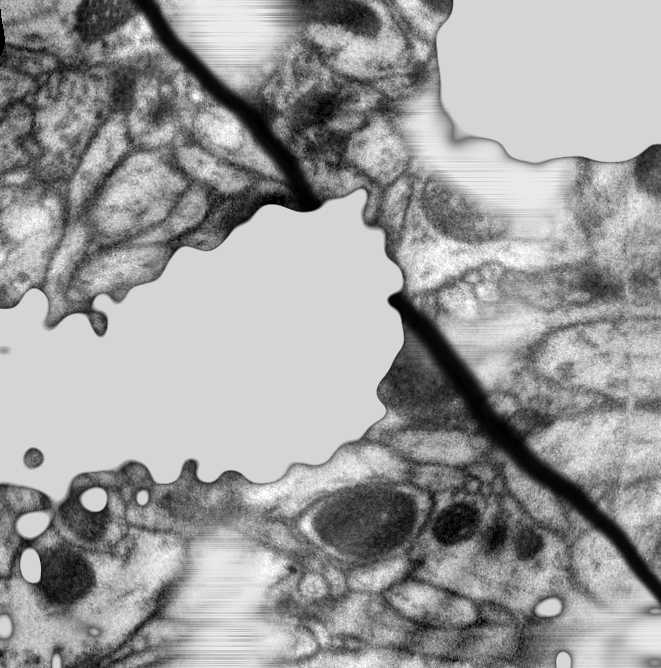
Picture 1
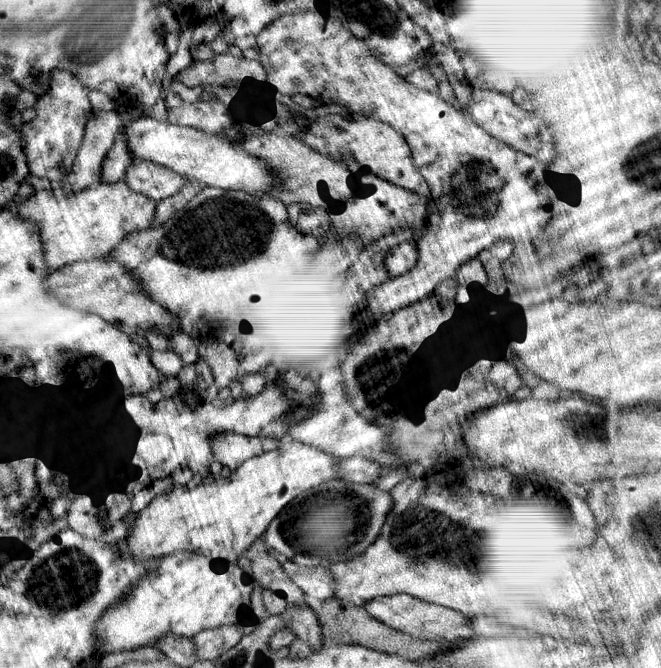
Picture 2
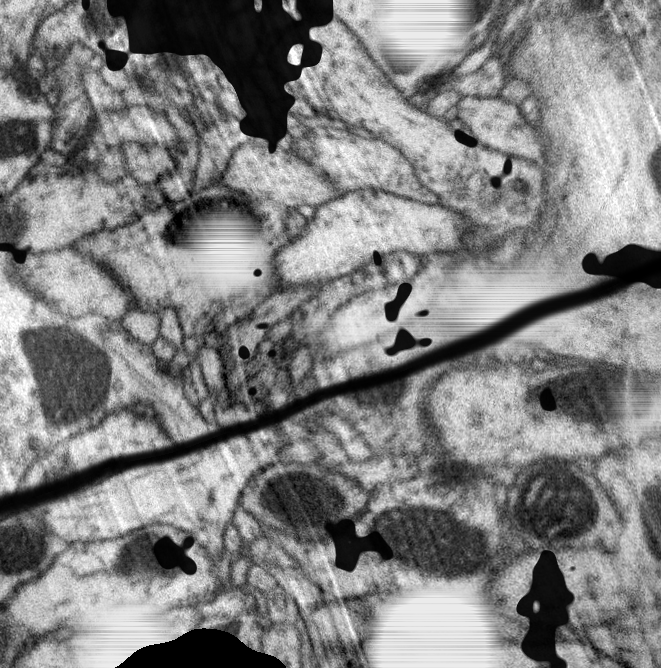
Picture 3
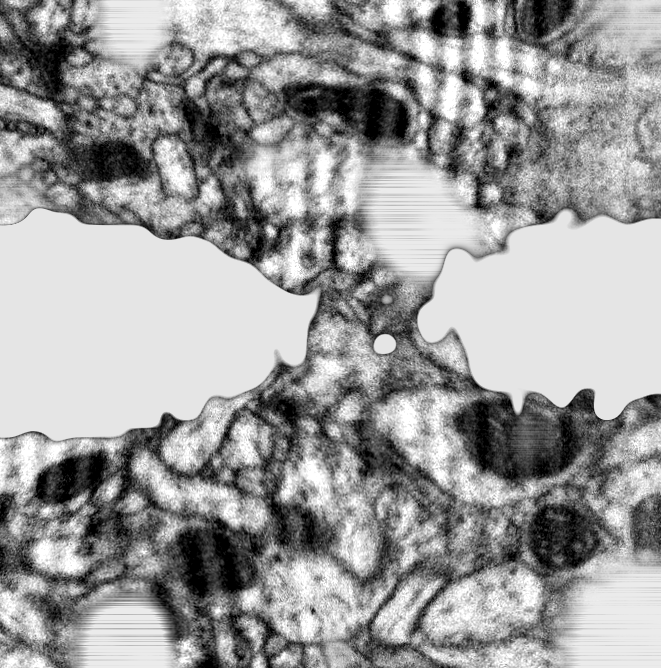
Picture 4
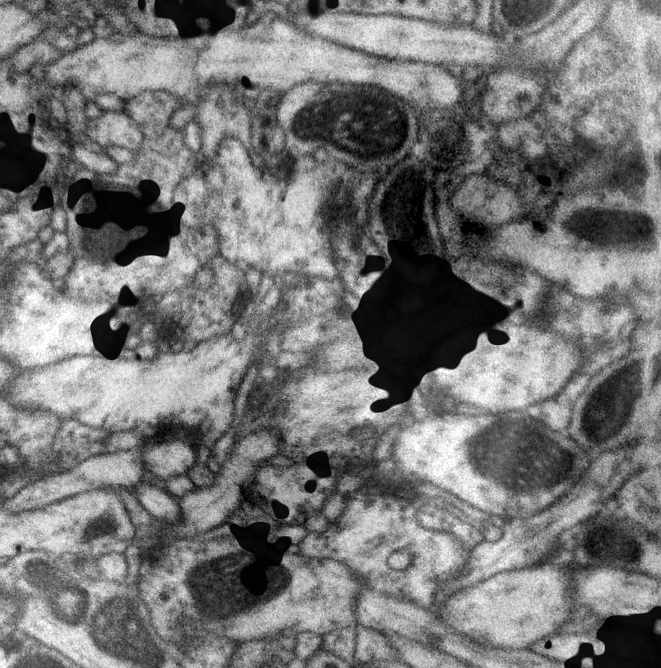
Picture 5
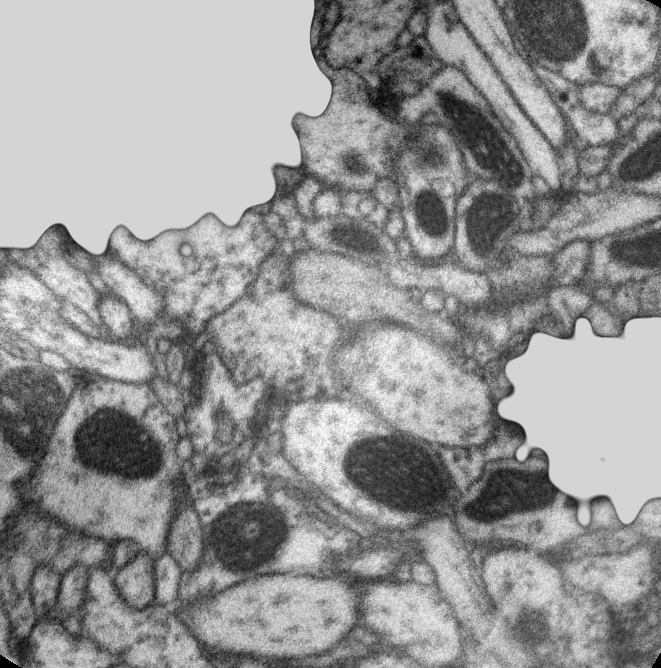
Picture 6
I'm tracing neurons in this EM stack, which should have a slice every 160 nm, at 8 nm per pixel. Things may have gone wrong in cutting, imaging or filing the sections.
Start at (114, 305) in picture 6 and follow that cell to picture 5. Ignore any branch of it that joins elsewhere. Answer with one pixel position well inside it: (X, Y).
(157, 501)

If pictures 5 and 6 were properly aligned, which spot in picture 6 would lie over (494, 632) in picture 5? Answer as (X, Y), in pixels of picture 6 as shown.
(292, 631)

